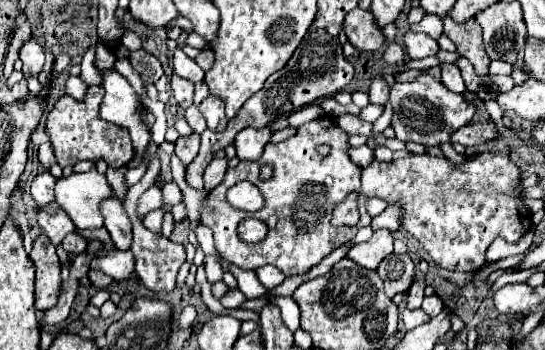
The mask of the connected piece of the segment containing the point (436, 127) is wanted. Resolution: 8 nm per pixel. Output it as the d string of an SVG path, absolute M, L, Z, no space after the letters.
M422 73L412 81L394 83L390 87L390 103L394 109L392 129L396 131L396 139L404 143L414 141L430 147L448 143L450 135L460 127L468 125L476 113L476 105L472 101L468 101L464 95L448 91L438 79L428 73Z

